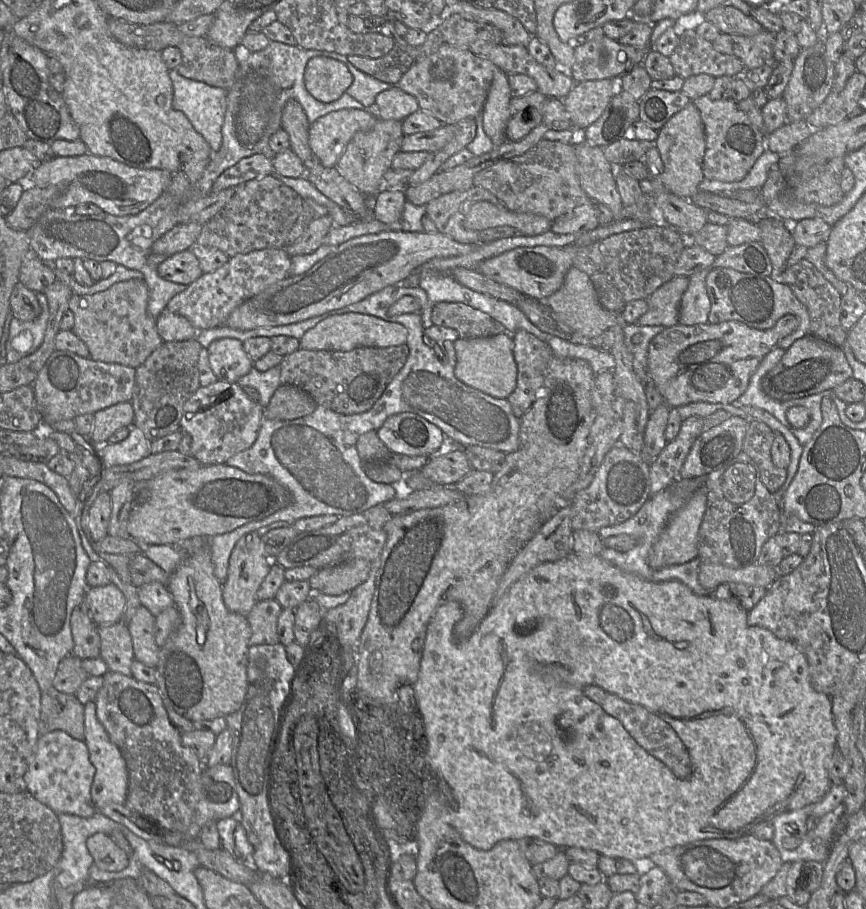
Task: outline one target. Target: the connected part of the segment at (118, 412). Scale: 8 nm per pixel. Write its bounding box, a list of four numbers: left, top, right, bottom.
[91,402,134,446]

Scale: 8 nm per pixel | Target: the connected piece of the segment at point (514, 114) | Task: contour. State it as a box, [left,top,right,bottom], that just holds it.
[505,91,548,141]

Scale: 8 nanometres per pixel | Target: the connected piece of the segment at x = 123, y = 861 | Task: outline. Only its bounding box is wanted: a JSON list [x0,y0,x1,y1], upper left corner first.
[86,833,128,872]

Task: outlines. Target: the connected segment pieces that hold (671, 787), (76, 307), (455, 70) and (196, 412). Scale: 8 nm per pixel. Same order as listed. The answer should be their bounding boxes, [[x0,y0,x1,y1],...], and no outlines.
[[398,553,837,865],[71,279,164,368],[397,44,500,124],[181,380,264,465]]

